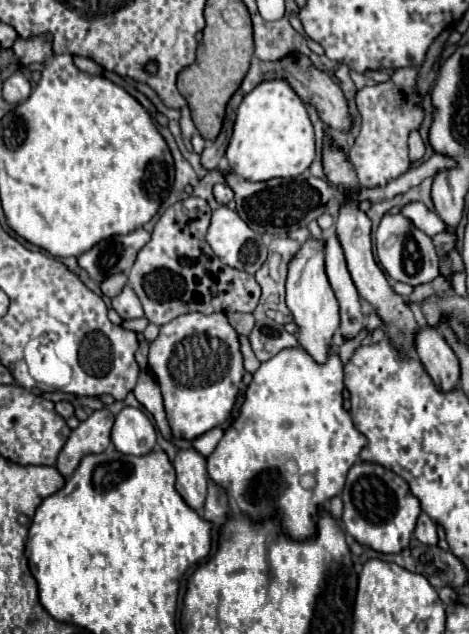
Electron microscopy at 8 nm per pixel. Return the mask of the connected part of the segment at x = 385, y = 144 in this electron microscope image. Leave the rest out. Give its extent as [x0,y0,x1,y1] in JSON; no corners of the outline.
[348,67,422,187]

